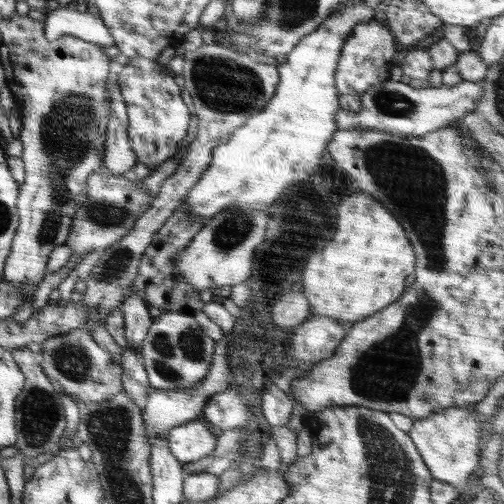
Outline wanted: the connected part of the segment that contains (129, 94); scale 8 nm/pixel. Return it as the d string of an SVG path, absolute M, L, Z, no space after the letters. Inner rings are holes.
M136 57L115 75L115 82L127 106L128 137L136 153L138 163L157 167L174 156L178 142L186 138L190 112L182 100L180 88L174 83L174 75L155 59Z

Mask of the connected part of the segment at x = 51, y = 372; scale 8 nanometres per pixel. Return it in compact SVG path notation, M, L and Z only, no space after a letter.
M80 328L68 334L46 338L42 342L40 367L56 392L64 392L75 400L97 405L122 391L122 364L102 350L91 334Z

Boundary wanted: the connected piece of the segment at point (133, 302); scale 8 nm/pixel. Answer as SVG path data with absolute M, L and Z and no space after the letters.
M132 293L125 298L120 310L125 323L126 344L141 353L142 341L154 320L150 315L146 297L142 293Z

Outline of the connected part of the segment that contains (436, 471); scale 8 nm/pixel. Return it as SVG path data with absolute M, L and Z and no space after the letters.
M472 403L468 407L443 409L422 420L413 421L412 428L407 434L422 455L423 462L431 472L432 478L448 482L461 490L467 486L468 478L479 464L483 439L487 431L487 425L484 429L482 428L476 403Z

